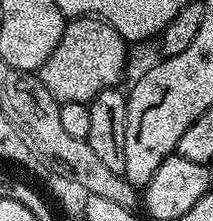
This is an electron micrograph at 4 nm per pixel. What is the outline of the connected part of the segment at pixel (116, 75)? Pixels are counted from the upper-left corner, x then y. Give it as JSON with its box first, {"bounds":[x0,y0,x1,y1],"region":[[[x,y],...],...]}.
{"bounds":[39,17,127,103],"region":[[[74,17],[66,20],[65,30],[55,43],[55,51],[41,64],[39,76],[43,87],[51,91],[58,103],[86,103],[99,95],[99,91],[120,86],[125,73],[127,42],[100,17]]]}

